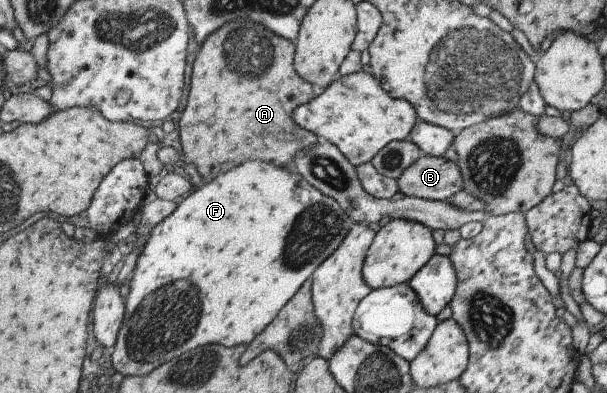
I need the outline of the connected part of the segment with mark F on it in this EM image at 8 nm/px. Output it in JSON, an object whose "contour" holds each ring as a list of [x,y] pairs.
{"contour":[[[264,161],[242,163],[242,165],[222,173],[220,177],[216,177],[216,181],[210,181],[208,185],[204,185],[204,187],[196,189],[194,193],[190,193],[188,197],[182,198],[181,202],[176,204],[174,211],[162,219],[160,225],[153,229],[139,255],[133,278],[129,283],[129,294],[125,298],[127,316],[111,353],[111,363],[116,371],[124,377],[147,376],[159,368],[160,363],[166,363],[172,357],[178,357],[184,351],[206,345],[206,343],[218,343],[224,347],[250,343],[250,339],[261,332],[270,323],[270,320],[276,317],[284,304],[299,290],[303,281],[311,276],[314,268],[336,249],[353,224],[349,215],[346,215],[346,212],[343,212],[331,197],[325,196],[312,187],[294,168],[290,167],[290,169],[292,171],[288,171],[284,167],[274,167],[272,163],[264,163]]]}

